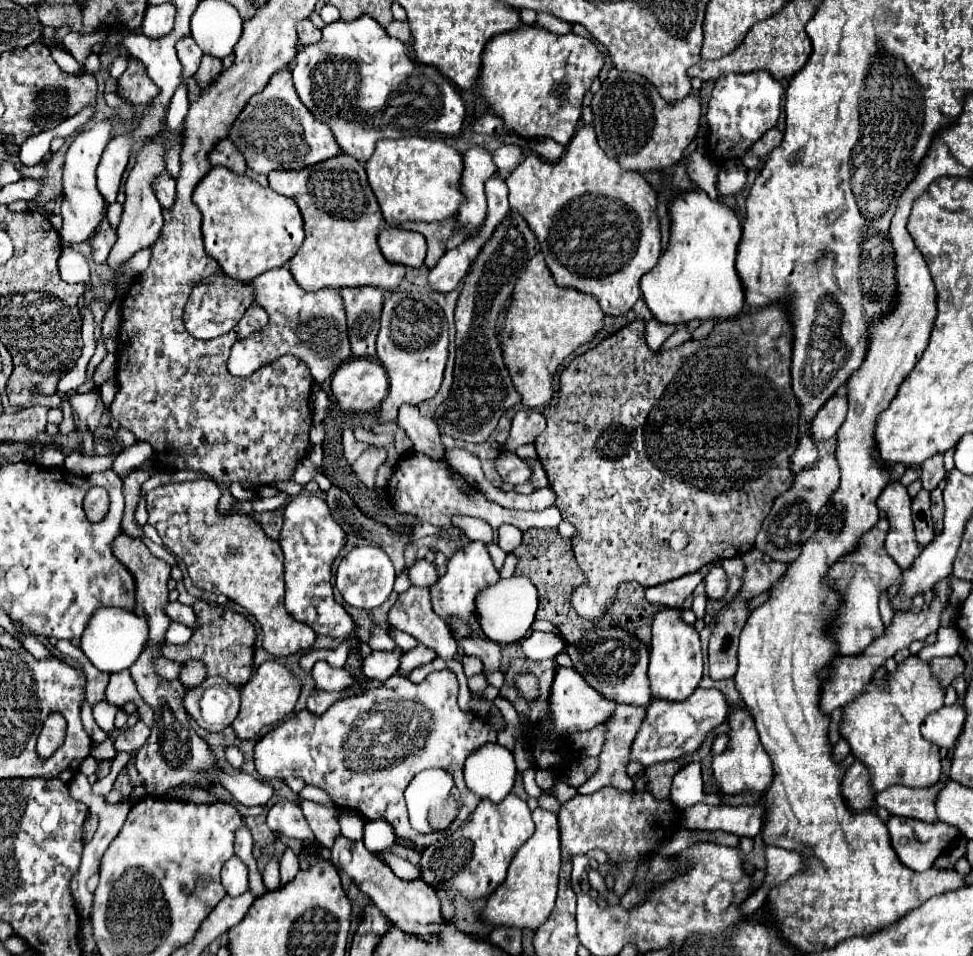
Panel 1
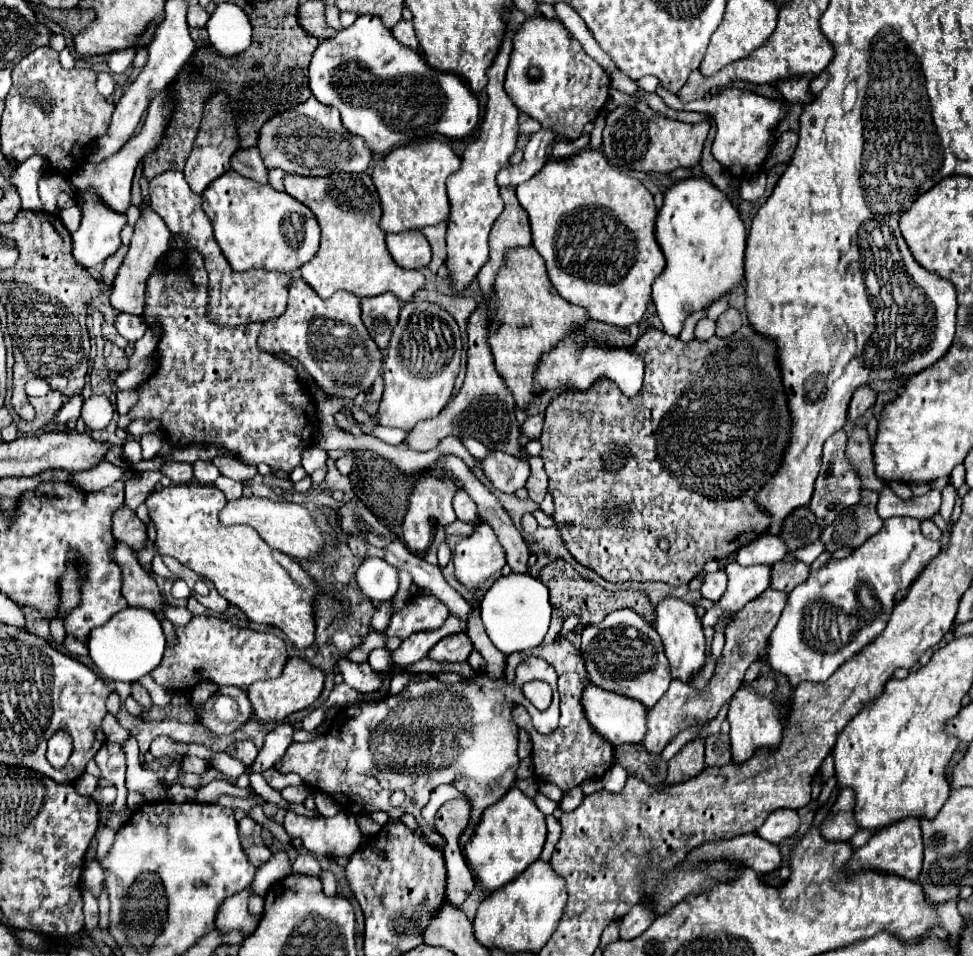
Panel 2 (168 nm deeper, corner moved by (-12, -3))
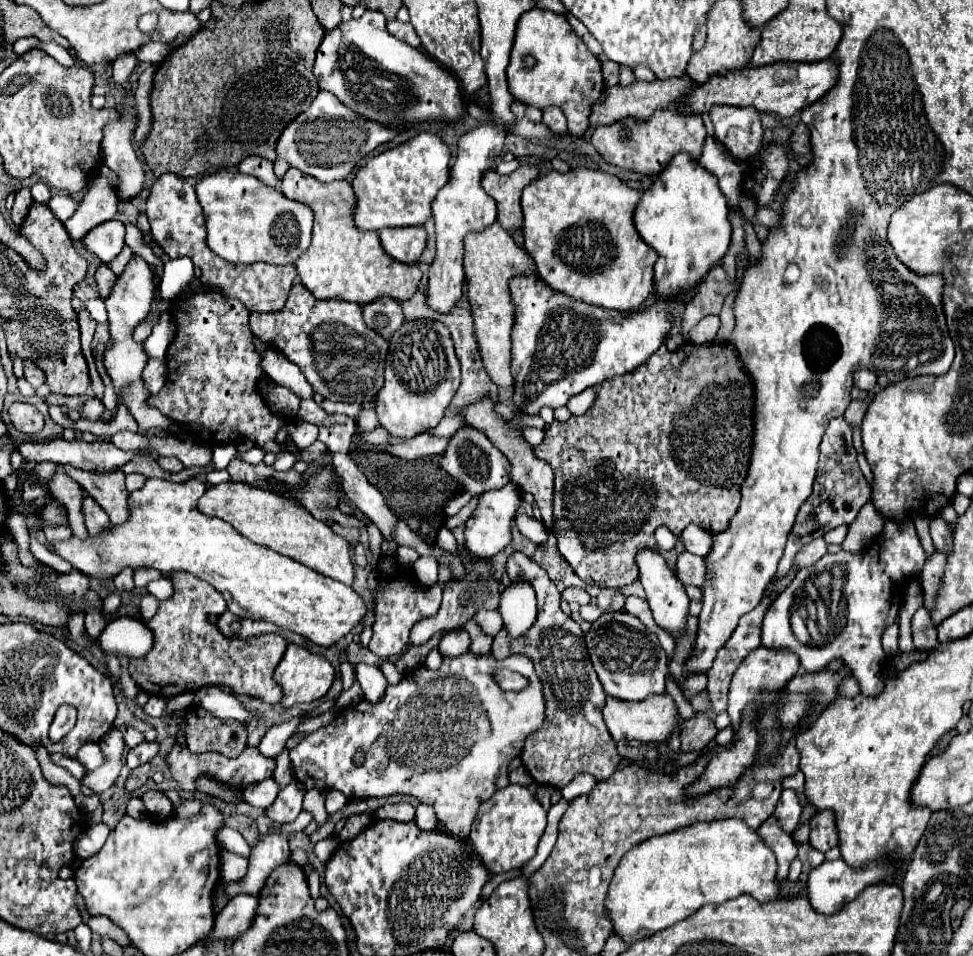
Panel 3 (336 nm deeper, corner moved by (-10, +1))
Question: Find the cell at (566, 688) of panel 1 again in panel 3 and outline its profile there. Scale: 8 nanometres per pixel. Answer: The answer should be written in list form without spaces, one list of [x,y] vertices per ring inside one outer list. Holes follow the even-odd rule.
[[[658,694],[658,696],[648,696],[646,700],[640,702],[622,702],[616,698],[606,700],[604,706],[604,722],[608,732],[612,734],[612,738],[618,742],[622,738],[626,740],[640,740],[640,742],[666,742],[666,736],[670,736],[670,732],[676,732],[680,726],[680,714],[678,714],[678,706],[672,700],[670,694]]]

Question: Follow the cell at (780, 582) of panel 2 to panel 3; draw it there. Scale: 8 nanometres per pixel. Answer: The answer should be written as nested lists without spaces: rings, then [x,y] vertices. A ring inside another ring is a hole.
[[[824,538],[812,540],[810,544],[802,546],[802,550],[796,554],[794,564],[796,564],[798,568],[802,568],[802,566],[814,566],[814,562],[820,560],[820,558],[826,554],[826,548],[828,548],[828,544],[826,544]]]

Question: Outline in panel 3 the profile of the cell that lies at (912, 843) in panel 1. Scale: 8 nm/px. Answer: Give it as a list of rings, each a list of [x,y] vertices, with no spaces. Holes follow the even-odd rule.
[[[824,860],[820,866],[810,870],[806,892],[808,892],[810,904],[816,912],[832,914],[832,912],[838,912],[842,906],[846,906],[850,900],[854,900],[866,886],[870,886],[874,882],[882,882],[892,876],[894,876],[894,870],[890,870],[890,862],[872,862],[868,868],[854,870],[844,860],[834,860],[834,862]]]

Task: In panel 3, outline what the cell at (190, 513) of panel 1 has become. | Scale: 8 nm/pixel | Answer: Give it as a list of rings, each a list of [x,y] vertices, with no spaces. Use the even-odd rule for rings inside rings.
[[[148,478],[142,488],[134,490],[130,494],[130,498],[128,498],[130,516],[124,524],[106,524],[106,528],[104,528],[102,536],[98,536],[98,540],[94,540],[92,536],[88,536],[86,540],[70,536],[70,540],[50,542],[52,552],[58,554],[60,558],[68,560],[82,574],[86,574],[90,578],[100,578],[100,580],[116,578],[124,568],[132,568],[132,570],[154,568],[164,576],[176,572],[176,570],[190,572],[190,574],[202,578],[204,582],[208,582],[210,586],[214,586],[224,596],[228,610],[232,614],[236,614],[238,618],[272,622],[280,628],[300,634],[302,638],[306,638],[322,648],[330,648],[332,644],[336,644],[340,638],[344,638],[352,628],[356,628],[364,620],[368,608],[366,608],[364,600],[350,586],[330,580],[330,578],[290,560],[288,556],[282,556],[282,554],[270,550],[270,548],[252,544],[246,536],[238,534],[228,522],[224,522],[220,518],[204,516],[202,512],[198,512],[196,504],[198,498],[204,494],[204,490],[206,490],[206,484],[198,478],[180,482],[180,484],[160,480],[160,478]]]

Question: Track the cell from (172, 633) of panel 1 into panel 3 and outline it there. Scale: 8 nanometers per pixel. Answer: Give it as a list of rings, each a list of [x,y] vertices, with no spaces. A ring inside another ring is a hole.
[[[158,578],[158,580],[148,582],[146,590],[148,590],[148,594],[156,596],[158,600],[166,600],[166,598],[170,598],[172,592],[174,592],[174,590],[172,590],[172,582],[170,582],[168,578]]]

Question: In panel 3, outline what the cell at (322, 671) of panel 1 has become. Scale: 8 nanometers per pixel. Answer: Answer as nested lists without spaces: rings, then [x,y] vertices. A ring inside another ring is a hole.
[[[356,664],[356,676],[362,684],[362,692],[364,692],[366,702],[376,704],[376,700],[382,700],[382,696],[386,694],[388,682],[386,682],[386,678],[384,678],[384,674],[380,672],[378,666]]]

